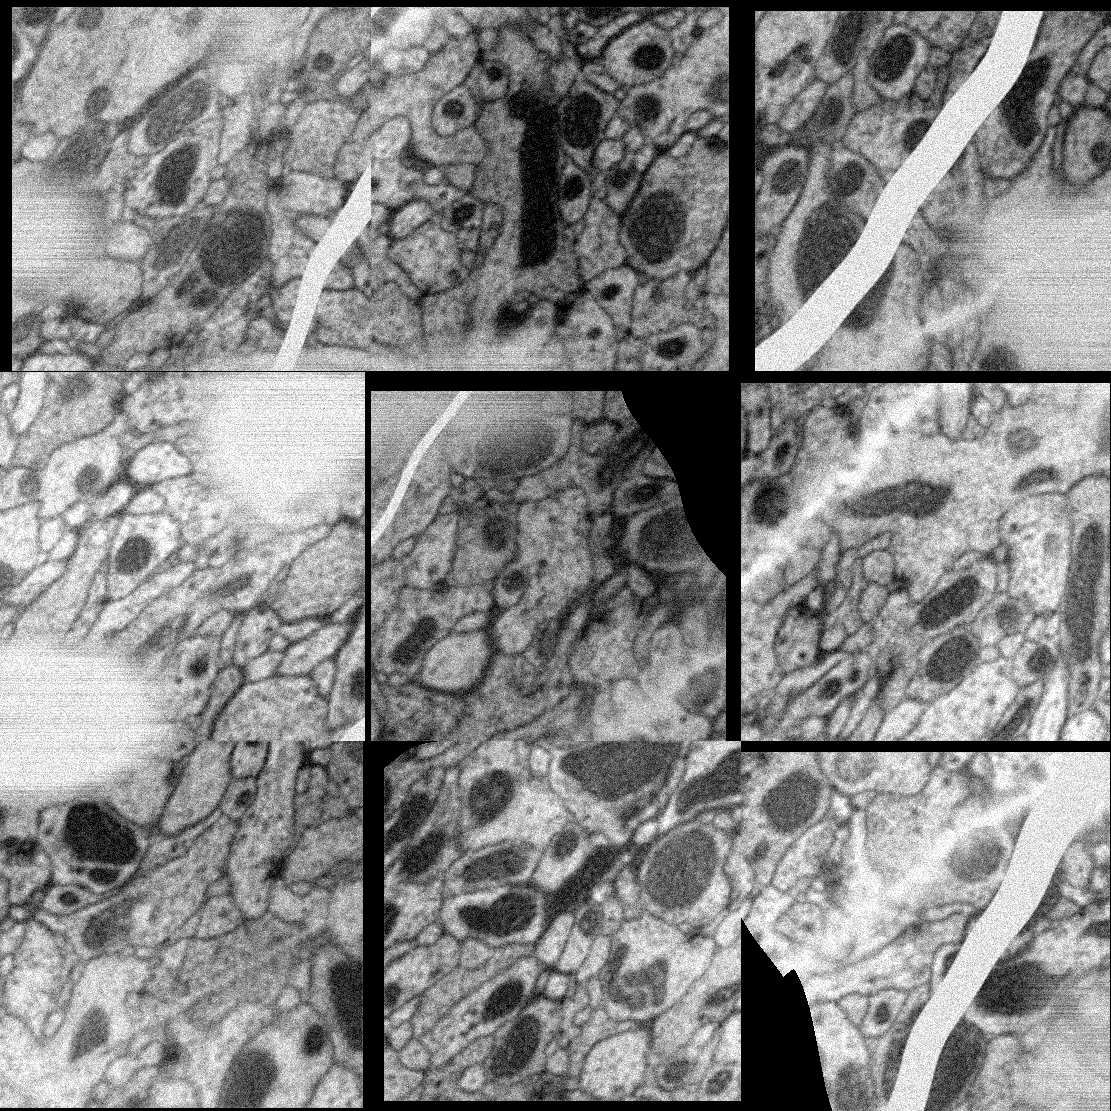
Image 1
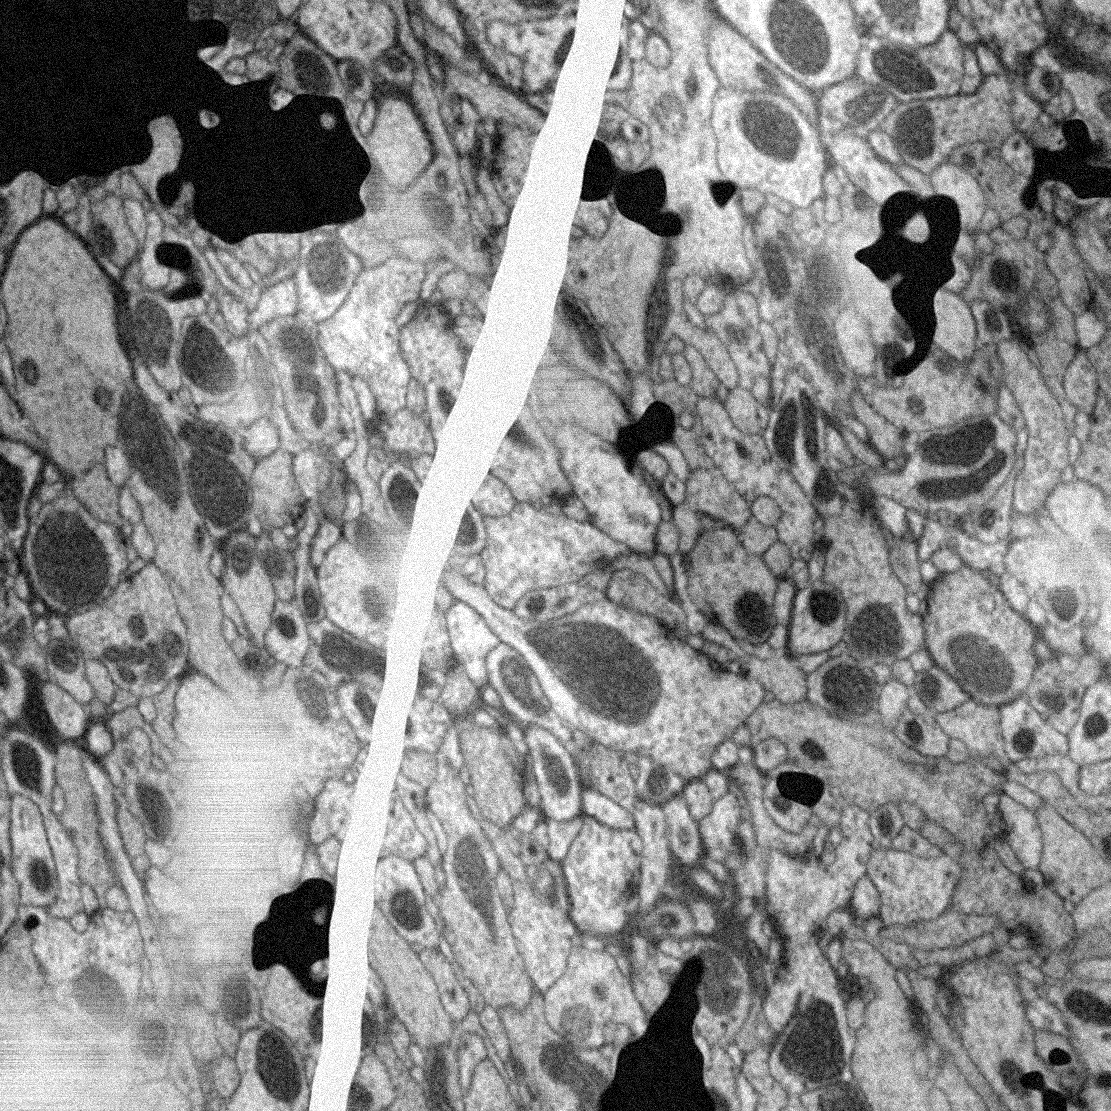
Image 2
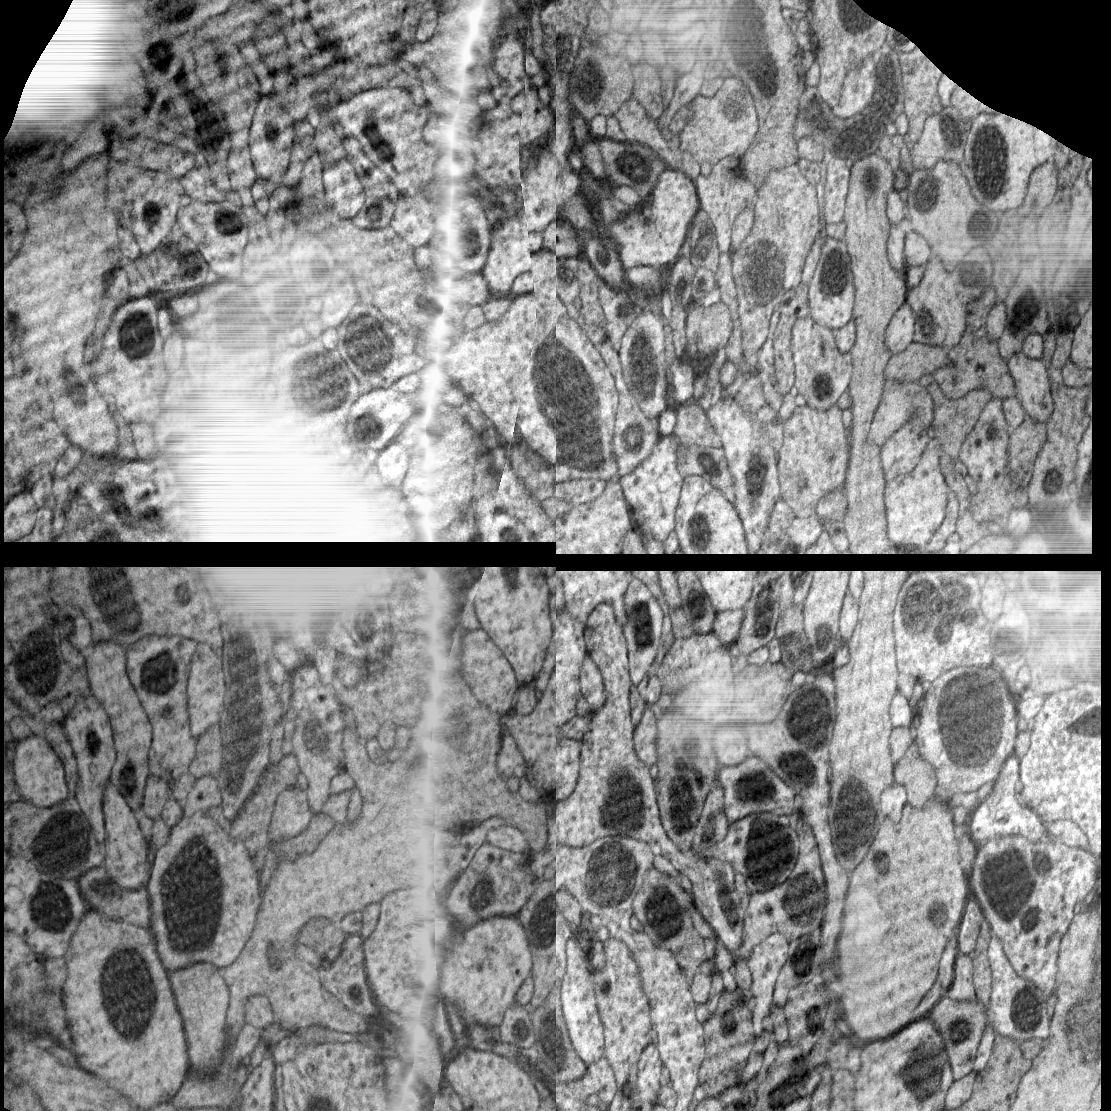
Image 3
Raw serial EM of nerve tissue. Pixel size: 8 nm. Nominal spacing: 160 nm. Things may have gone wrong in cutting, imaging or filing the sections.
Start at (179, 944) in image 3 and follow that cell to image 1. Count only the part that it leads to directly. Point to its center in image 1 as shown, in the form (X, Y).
(1036, 534)

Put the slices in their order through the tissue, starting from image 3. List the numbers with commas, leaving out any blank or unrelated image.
3, 2, 1

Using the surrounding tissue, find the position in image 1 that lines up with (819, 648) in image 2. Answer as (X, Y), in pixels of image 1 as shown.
(602, 73)

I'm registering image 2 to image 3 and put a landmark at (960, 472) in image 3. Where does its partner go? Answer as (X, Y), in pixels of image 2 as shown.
(175, 770)

